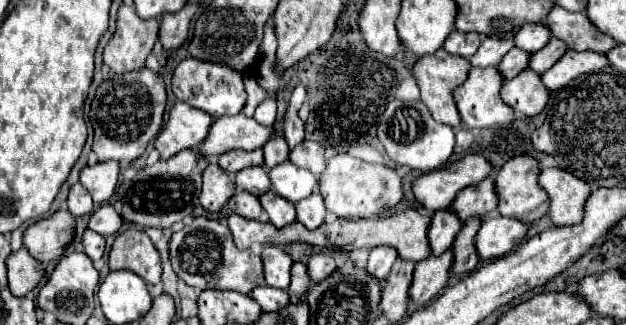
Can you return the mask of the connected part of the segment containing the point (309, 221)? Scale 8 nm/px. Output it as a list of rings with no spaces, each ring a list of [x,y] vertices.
[[[318,190],[308,198],[296,202],[296,220],[310,230],[318,228],[324,222],[324,214],[326,214],[326,208]]]

